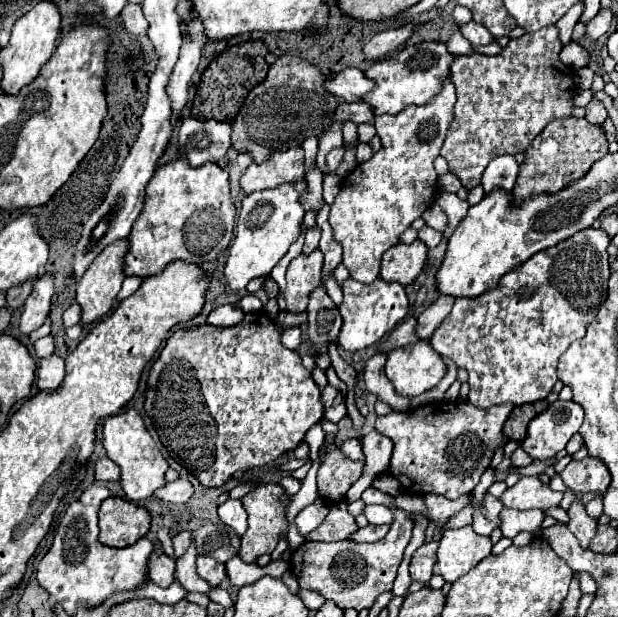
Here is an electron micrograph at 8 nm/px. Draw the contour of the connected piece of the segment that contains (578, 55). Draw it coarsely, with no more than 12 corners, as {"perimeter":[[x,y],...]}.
{"perimeter":[[575,42],[563,46],[561,60],[571,68],[585,68],[589,52]]}

